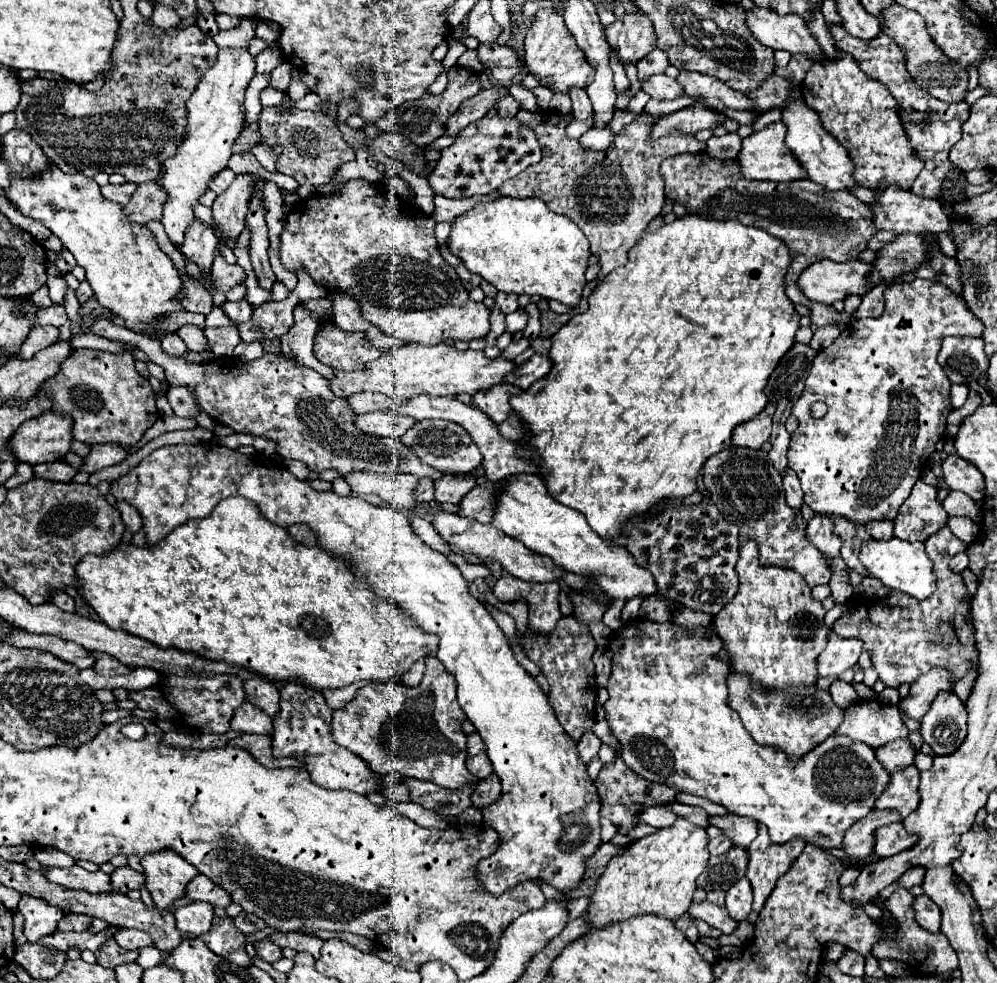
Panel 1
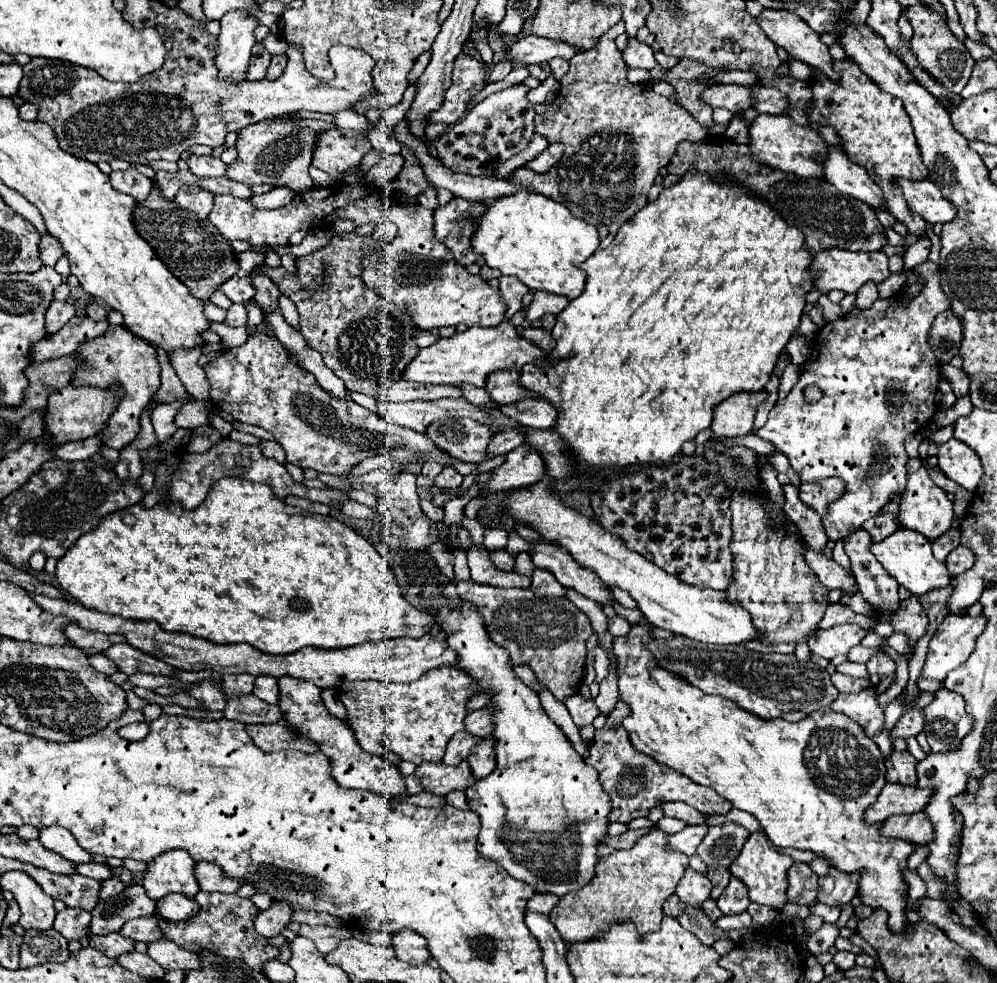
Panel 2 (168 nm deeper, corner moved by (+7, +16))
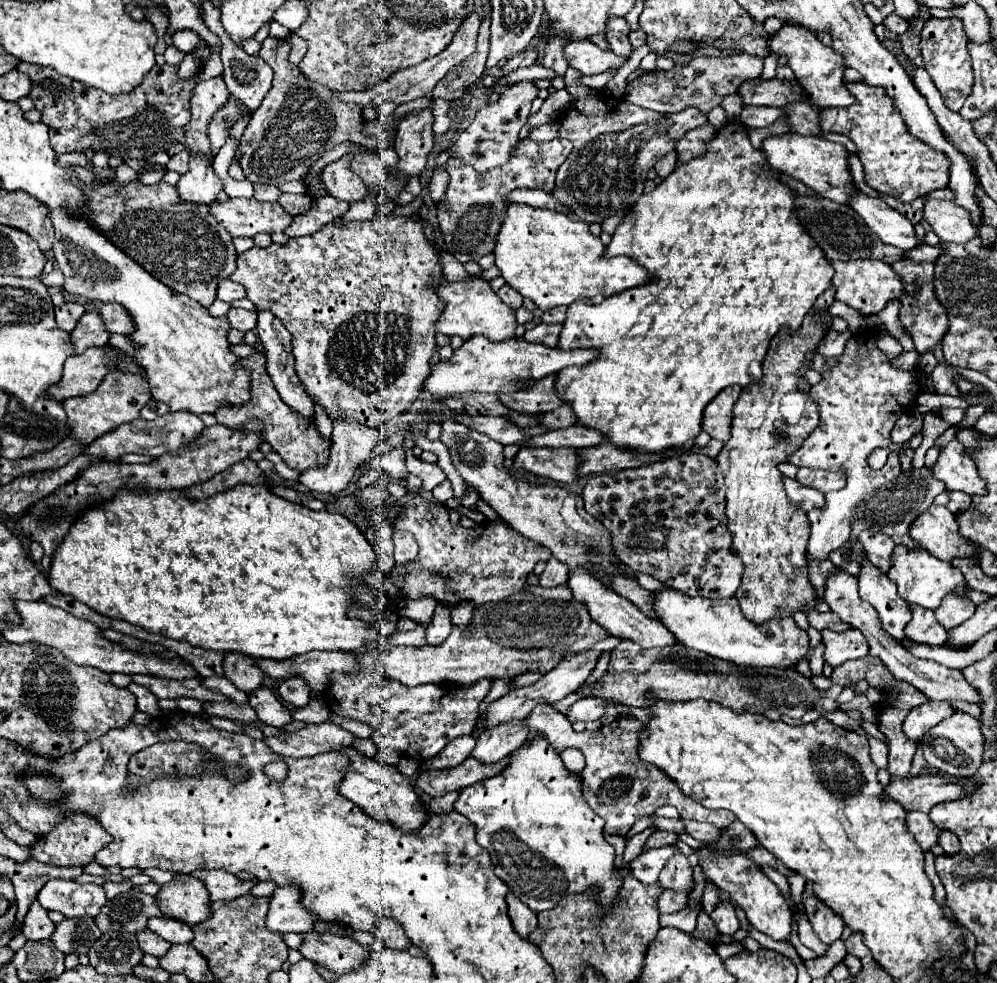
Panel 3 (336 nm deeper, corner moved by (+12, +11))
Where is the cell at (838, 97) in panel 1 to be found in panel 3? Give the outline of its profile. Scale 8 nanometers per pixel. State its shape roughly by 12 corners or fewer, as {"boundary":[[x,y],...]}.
{"boundary":[[882,87],[820,111],[856,143],[866,183],[898,201],[948,187],[950,159],[908,131]]}

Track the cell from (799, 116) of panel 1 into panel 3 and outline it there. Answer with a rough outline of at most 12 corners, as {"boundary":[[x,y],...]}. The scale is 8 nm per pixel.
{"boundary":[[856,191],[850,207],[872,233],[902,251],[918,247],[914,225],[882,197]]}

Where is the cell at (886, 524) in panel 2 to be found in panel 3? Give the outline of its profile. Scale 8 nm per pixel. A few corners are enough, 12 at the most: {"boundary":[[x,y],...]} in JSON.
{"boundary":[[862,531],[870,563],[882,573],[892,567],[892,541],[884,533]]}

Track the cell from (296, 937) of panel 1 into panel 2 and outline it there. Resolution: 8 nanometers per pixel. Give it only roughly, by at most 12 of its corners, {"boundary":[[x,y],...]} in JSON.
{"boundary":[[301,924],[297,934],[315,942],[317,950],[331,952],[347,928]]}

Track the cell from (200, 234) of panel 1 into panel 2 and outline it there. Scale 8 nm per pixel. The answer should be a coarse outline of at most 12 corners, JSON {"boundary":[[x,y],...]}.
{"boundary":[[181,186],[175,202],[207,218],[213,194],[199,186]]}

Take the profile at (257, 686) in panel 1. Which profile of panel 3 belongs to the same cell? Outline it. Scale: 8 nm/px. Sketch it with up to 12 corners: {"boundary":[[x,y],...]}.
{"boundary":[[256,689],[248,703],[264,725],[280,729],[292,713],[268,689]]}

